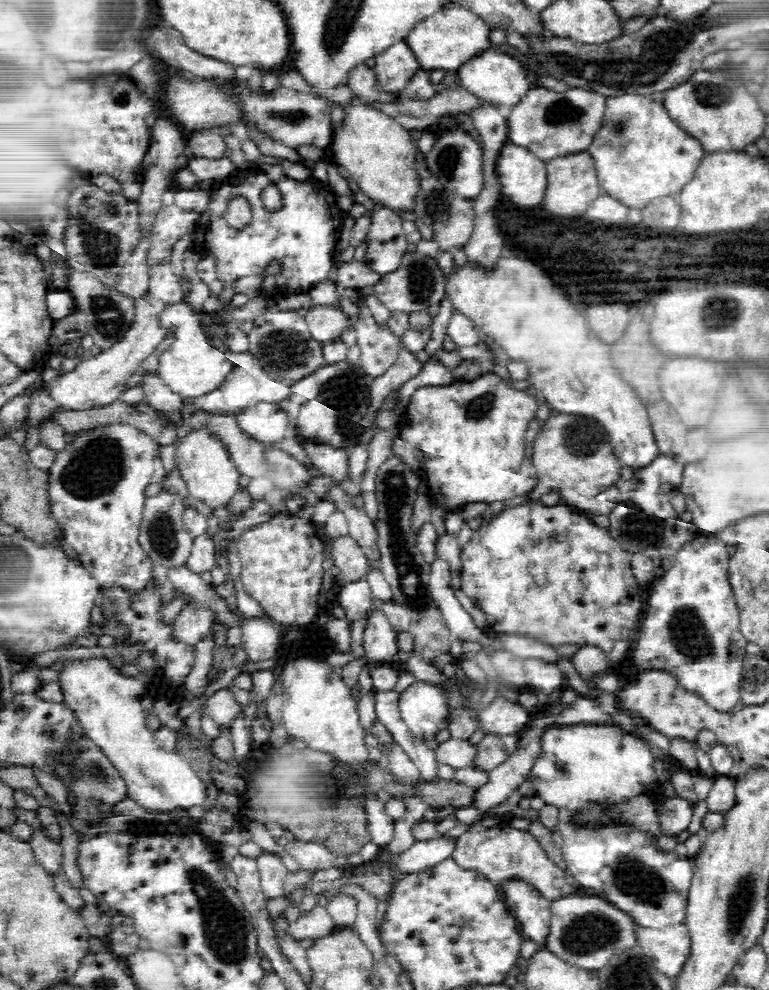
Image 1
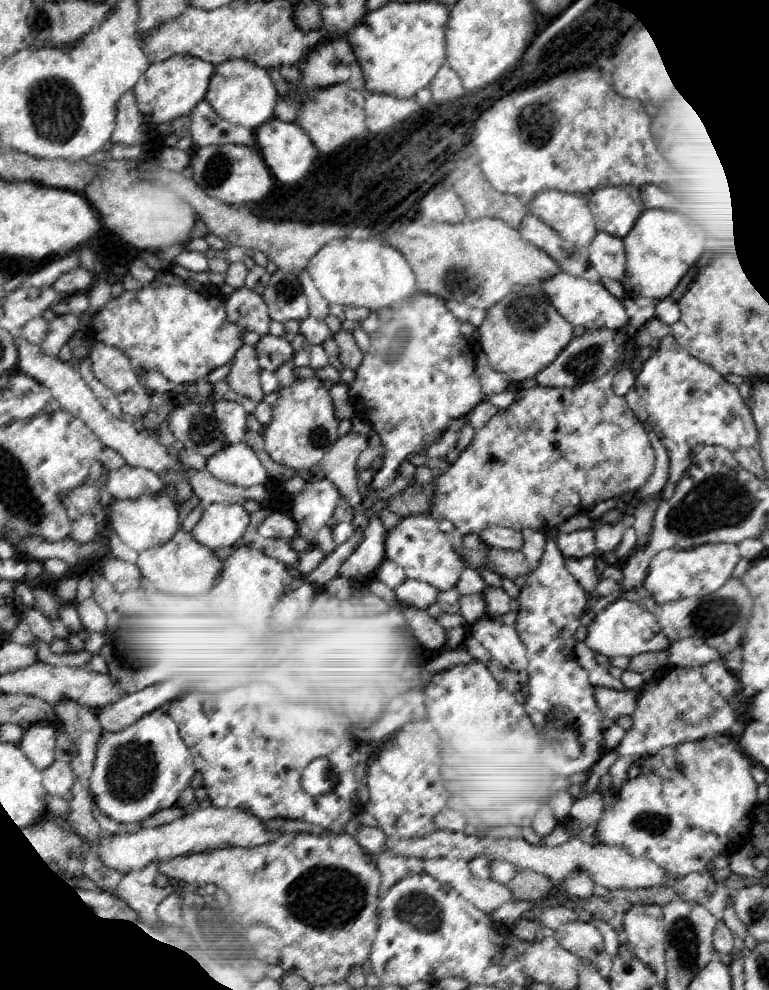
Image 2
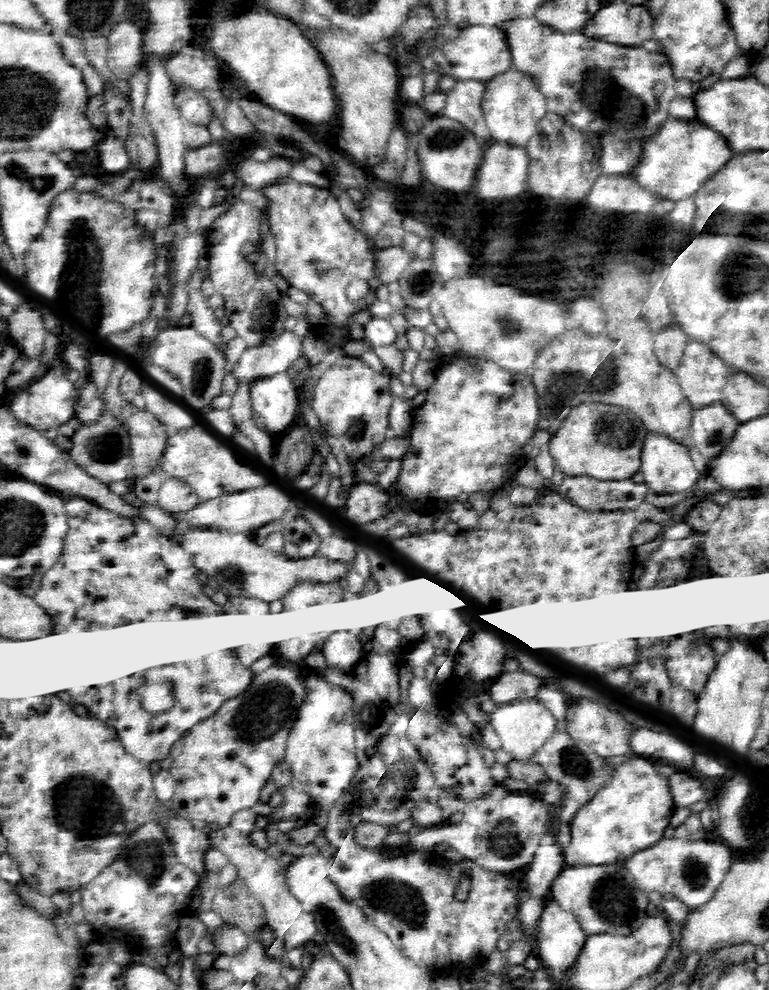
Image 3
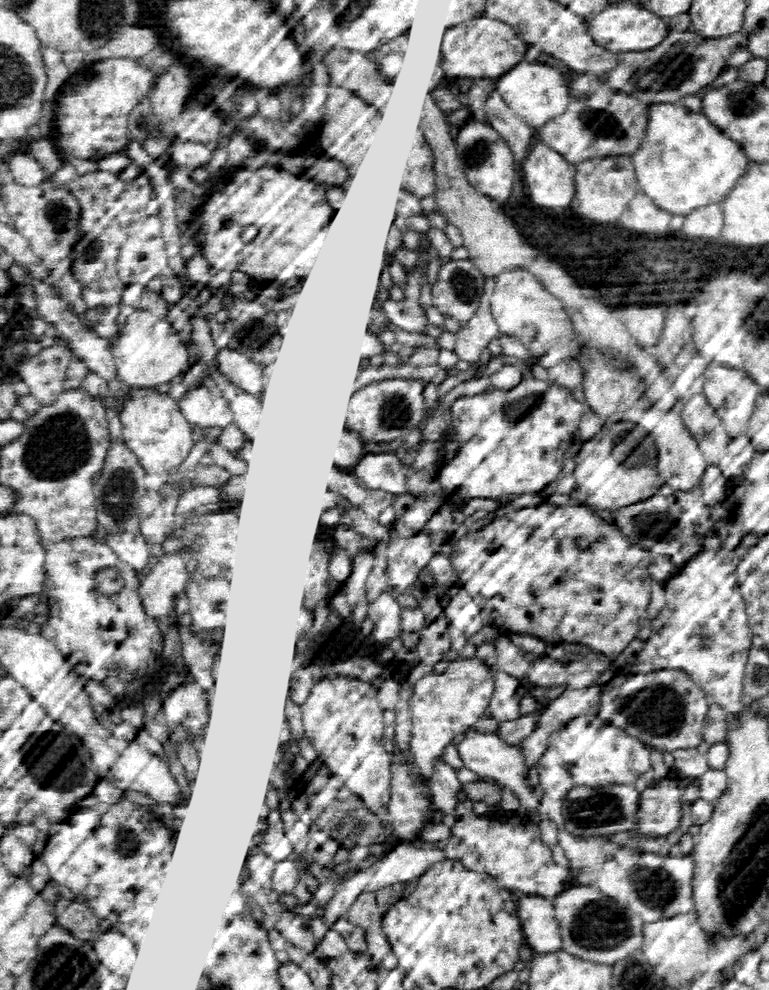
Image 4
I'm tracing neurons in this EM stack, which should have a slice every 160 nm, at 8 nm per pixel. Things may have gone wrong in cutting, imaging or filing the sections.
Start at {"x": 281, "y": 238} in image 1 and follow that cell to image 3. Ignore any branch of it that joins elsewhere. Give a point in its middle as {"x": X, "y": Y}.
{"x": 318, "y": 250}

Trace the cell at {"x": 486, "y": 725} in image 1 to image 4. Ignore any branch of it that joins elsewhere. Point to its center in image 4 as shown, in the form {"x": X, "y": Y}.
{"x": 505, "y": 704}

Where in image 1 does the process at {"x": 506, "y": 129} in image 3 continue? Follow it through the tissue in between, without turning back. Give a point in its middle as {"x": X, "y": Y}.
{"x": 493, "y": 78}

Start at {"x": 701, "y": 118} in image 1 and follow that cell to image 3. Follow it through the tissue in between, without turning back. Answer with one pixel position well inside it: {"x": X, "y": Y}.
{"x": 750, "y": 115}

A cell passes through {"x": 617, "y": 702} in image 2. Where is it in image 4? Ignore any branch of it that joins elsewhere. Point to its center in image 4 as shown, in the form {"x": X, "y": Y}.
{"x": 446, "y": 785}

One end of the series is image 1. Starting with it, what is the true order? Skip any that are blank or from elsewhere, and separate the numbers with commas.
1, 4, 2, 3

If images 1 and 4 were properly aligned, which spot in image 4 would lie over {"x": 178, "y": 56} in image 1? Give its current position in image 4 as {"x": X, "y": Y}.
{"x": 167, "y": 55}

